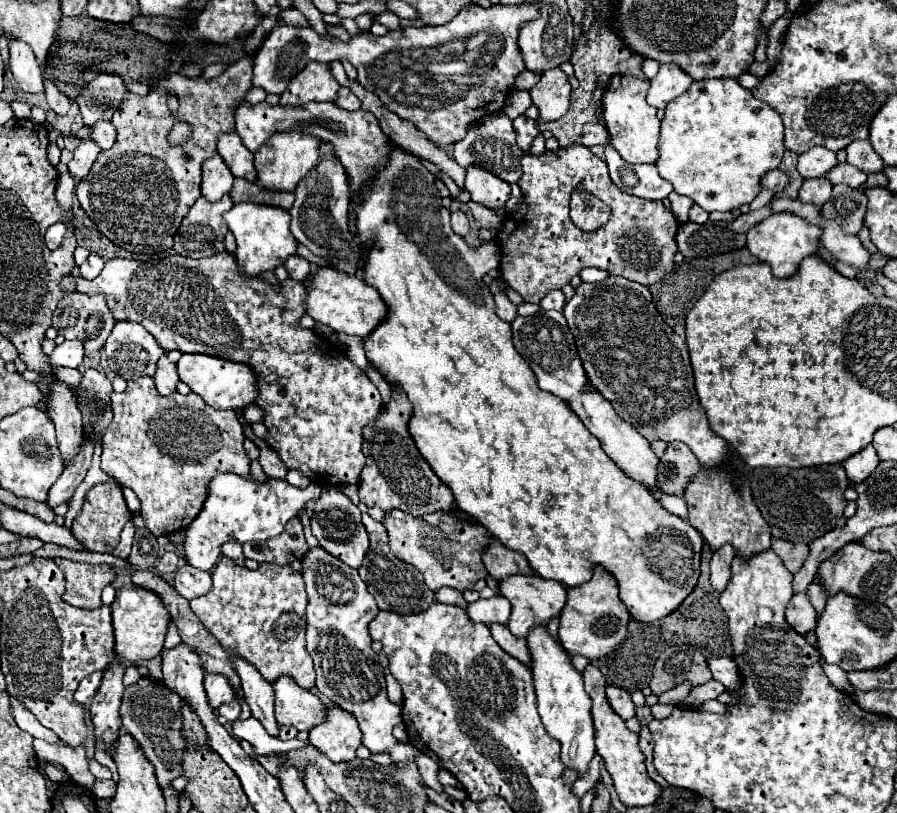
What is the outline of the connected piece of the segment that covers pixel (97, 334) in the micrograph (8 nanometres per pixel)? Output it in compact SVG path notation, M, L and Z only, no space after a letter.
M69 292L59 300L53 314L53 328L57 328L59 334L63 334L67 340L79 338L87 352L99 352L105 346L105 340L109 338L113 326L115 326L115 318L111 316L105 298L101 294Z

